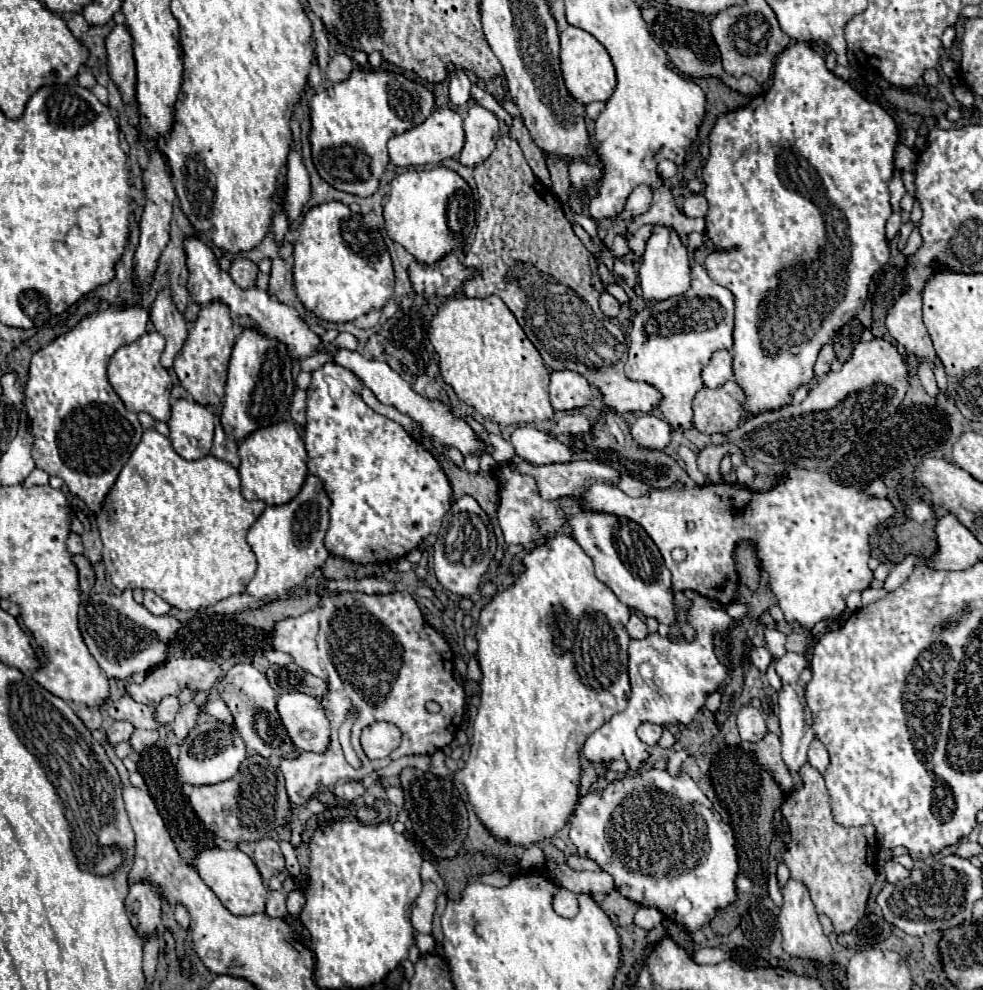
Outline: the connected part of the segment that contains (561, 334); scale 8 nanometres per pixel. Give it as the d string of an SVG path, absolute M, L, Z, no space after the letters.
M509 135L499 137L495 151L475 167L475 181L479 189L481 209L477 217L477 235L469 253L465 255L465 265L475 267L479 275L465 283L465 297L501 297L509 311L515 315L517 323L523 327L529 341L541 353L545 365L553 371L571 369L587 377L587 381L601 391L601 399L607 407L619 413L651 413L657 409L661 393L649 383L627 379L623 373L623 365L627 361L627 337L619 325L615 325L613 319L605 317L599 309L599 293L591 285L591 251L575 235L571 223L565 217L561 201L553 195L553 191L549 193L549 189L541 185L537 177L533 177L533 171L525 161L519 143Z

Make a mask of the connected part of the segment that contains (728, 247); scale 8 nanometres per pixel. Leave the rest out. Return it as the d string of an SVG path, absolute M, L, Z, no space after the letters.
M793 43L789 45L777 59L775 75L773 75L773 87L767 93L761 93L751 99L747 107L741 107L737 111L729 111L721 115L709 135L709 149L711 155L703 169L703 181L705 181L705 197L709 201L709 213L705 217L707 223L707 237L713 241L713 245L721 251L713 251L705 259L705 269L709 271L709 277L727 287L735 295L735 331L733 331L733 369L735 369L735 381L745 391L745 411L749 415L781 409L789 405L791 393L797 391L801 385L809 385L813 381L813 365L817 361L817 355L825 343L829 343L835 333L855 317L859 309L863 309L867 301L867 287L871 283L871 277L877 269L881 269L889 259L889 247L885 243L885 223L891 215L889 205L889 181L893 177L893 155L895 147L899 143L897 125L891 119L887 111L883 111L879 105L869 103L863 99L847 81L833 75L819 53L815 53L807 43Z

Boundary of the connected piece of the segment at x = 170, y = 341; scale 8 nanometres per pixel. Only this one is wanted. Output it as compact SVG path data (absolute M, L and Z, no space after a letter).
M161 291L157 295L149 317L155 323L157 333L161 333L165 337L165 351L161 353L161 365L165 369L171 369L177 353L185 345L187 327L185 327L183 315L175 309L175 305L169 299L169 291Z

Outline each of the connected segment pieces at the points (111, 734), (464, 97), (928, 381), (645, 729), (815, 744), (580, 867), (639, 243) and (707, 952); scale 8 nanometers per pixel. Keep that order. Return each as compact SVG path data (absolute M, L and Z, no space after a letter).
M115 721L115 723L109 727L109 731L107 731L109 743L111 743L111 745L117 745L119 741L127 741L133 731L135 731L135 727L133 727L129 721Z
M451 71L449 75L449 97L457 107L469 105L471 101L471 81L463 71Z
M918 359L917 363L918 363L917 374L925 391L930 396L936 397L936 395L939 392L939 389L937 387L933 371L930 369L927 363L923 361L923 359Z
M641 723L637 729L637 735L643 743L647 745L657 745L657 741L663 735L663 727L661 725L653 725L653 723Z
M813 739L811 745L809 745L809 765L815 767L819 773L823 773L829 765L829 757L827 757L827 751L823 747L823 743L819 739Z
M571 855L567 857L567 865L575 871L599 871L601 867L597 867L597 863L593 863L587 857L579 857L579 855Z
M641 227L635 235L631 235L631 239L627 239L627 243L629 243L629 247L631 247L633 253L625 255L623 259L629 259L629 261L637 263L639 257L643 255L643 251L645 251L645 243L647 243L647 239L649 239L651 233L653 233L653 227Z
M699 949L693 953L693 961L699 965L715 965L729 957L729 953L723 953L719 949Z

